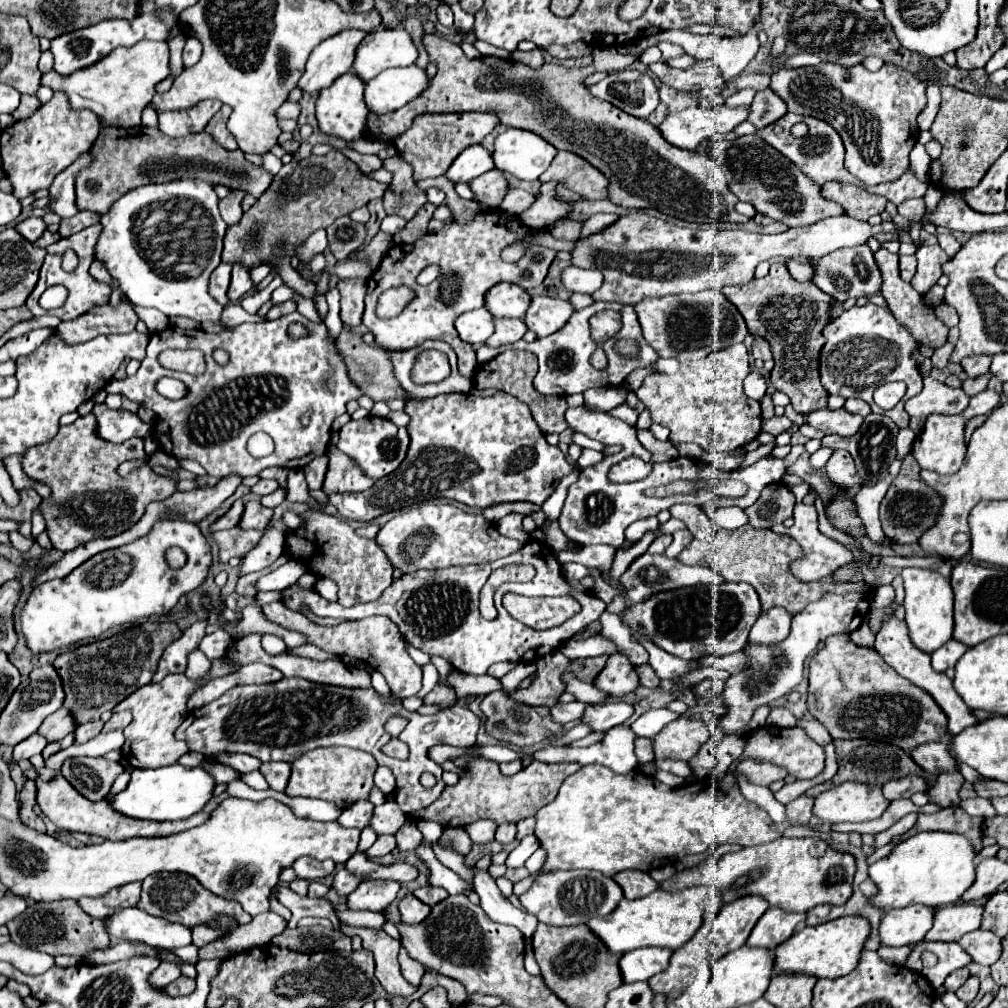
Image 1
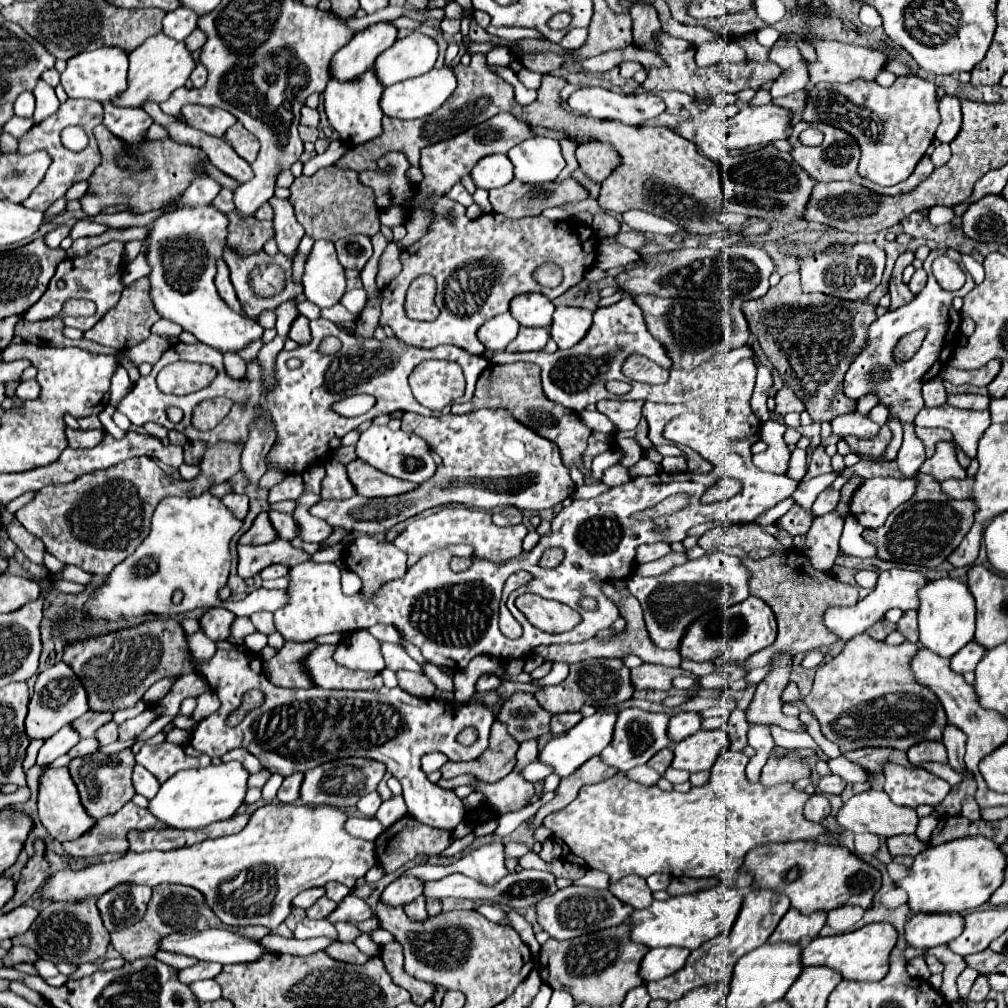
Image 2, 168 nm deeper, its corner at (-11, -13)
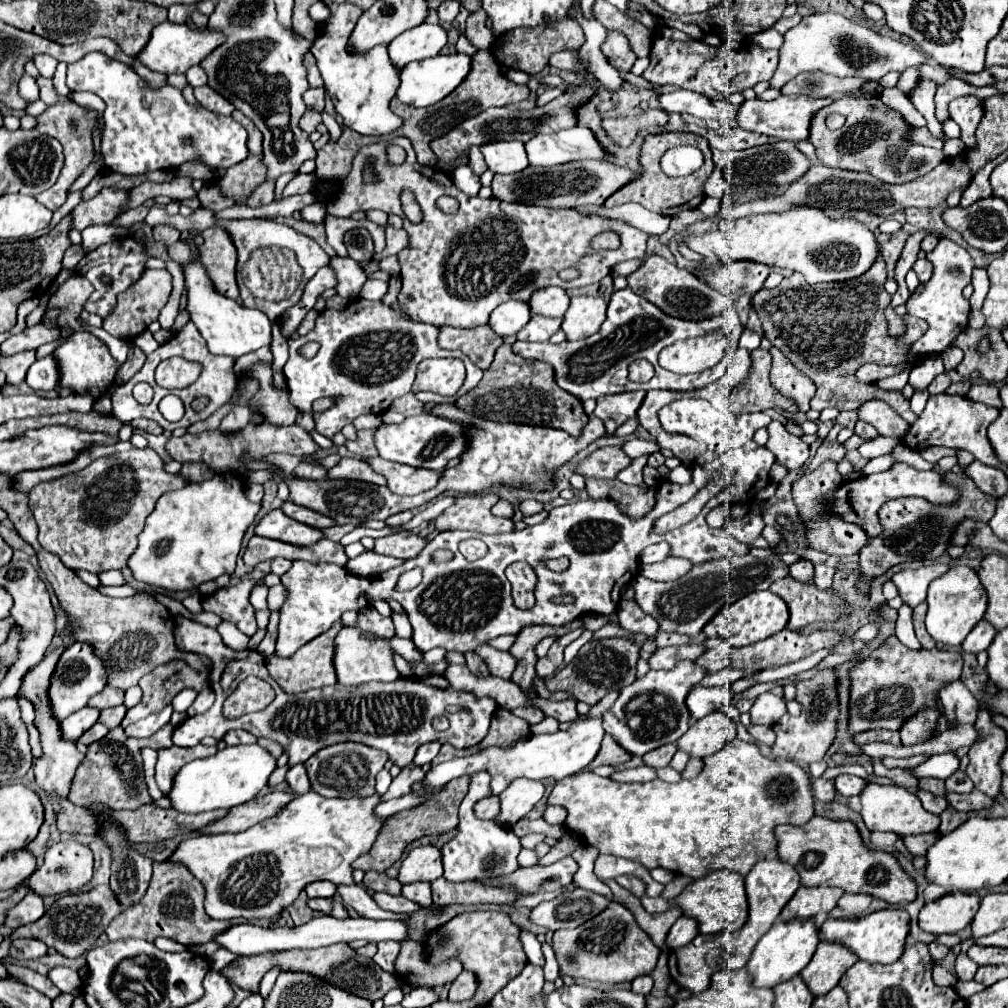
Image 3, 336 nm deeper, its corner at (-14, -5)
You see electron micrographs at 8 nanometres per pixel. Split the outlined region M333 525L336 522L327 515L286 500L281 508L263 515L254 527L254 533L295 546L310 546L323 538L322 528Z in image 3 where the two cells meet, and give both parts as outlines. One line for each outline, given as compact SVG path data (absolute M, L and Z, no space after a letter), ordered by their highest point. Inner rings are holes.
M289 500L283 502L281 510L287 516L290 516L290 519L308 524L308 526L317 528L318 530L336 525L334 519L327 515L321 515L317 511L312 511L312 509L302 507L302 505L296 505L296 503Z
M281 508L272 509L264 514L254 527L254 533L259 537L292 543L295 546L310 546L323 538L321 530L290 519Z

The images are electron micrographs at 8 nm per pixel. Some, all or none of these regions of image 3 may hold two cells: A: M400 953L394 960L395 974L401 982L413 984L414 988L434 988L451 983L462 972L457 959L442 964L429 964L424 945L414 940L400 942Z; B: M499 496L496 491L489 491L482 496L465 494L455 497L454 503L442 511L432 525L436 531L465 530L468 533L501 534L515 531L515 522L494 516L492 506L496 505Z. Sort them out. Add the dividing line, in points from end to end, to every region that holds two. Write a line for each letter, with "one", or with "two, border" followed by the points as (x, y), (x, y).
A: one
B: one

